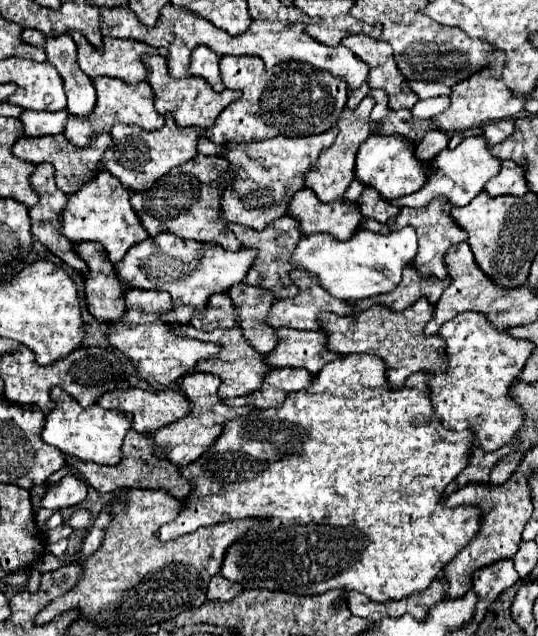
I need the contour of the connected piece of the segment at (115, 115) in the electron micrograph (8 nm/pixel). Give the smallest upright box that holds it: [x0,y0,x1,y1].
[64,78,164,146]

